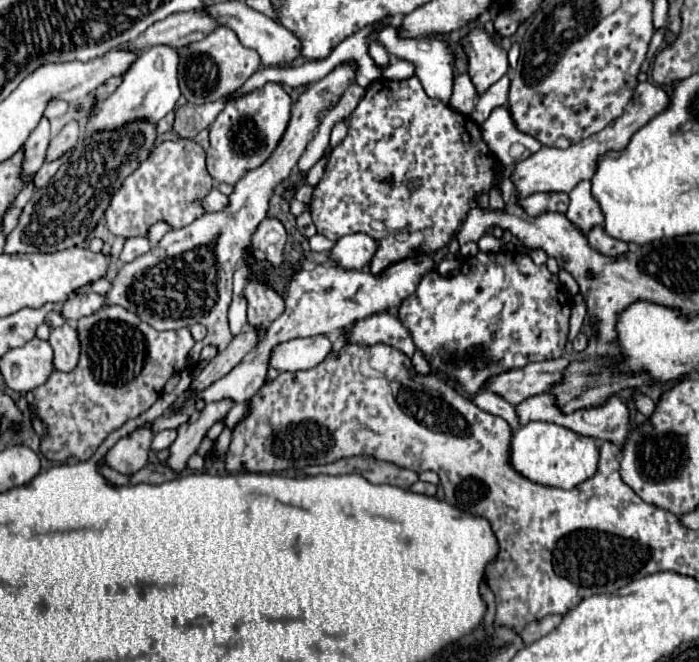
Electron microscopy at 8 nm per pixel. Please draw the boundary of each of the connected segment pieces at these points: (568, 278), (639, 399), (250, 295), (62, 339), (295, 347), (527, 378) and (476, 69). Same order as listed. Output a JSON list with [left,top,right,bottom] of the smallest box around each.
[[558,269,579,296],[635,395,655,417],[245,281,283,327],[49,325,79,371],[271,335,333,371],[485,357,567,405],[461,27,509,95]]

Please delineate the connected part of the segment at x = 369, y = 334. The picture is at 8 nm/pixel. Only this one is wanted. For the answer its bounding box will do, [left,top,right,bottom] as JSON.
[349,313,415,357]

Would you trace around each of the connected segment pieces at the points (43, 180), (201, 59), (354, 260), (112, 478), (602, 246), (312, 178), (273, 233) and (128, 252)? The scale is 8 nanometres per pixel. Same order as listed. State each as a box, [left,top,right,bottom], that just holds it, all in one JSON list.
[[33,159,63,191],[179,27,261,105],[331,233,379,269],[99,465,129,485],[587,225,627,257],[307,153,329,187],[251,219,287,263],[121,237,151,263]]

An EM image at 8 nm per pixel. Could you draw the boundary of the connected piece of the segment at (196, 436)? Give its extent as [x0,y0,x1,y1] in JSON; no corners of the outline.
[167,399,233,473]

